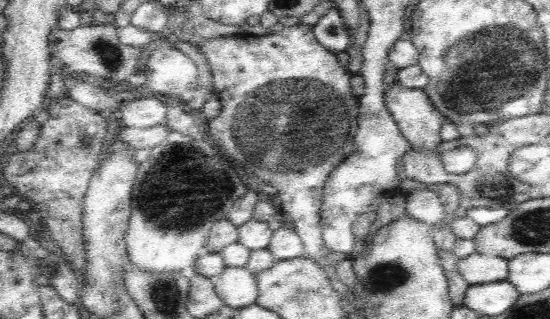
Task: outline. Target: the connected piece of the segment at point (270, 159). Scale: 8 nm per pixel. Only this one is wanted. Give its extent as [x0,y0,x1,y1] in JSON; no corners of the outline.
[196,24,358,279]

